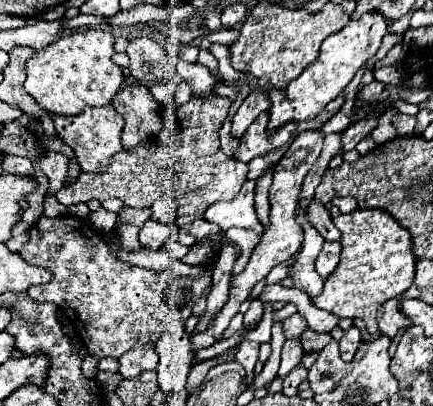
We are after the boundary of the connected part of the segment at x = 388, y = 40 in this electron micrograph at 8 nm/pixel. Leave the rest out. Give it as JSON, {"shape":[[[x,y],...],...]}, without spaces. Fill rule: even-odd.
{"shape":[[[387,34],[384,36],[382,45],[378,49],[378,52],[366,62],[365,66],[367,69],[373,70],[375,64],[381,60],[383,57],[386,56],[386,54],[389,52],[389,50],[398,43],[398,41],[403,42],[403,37],[395,34]]]}

